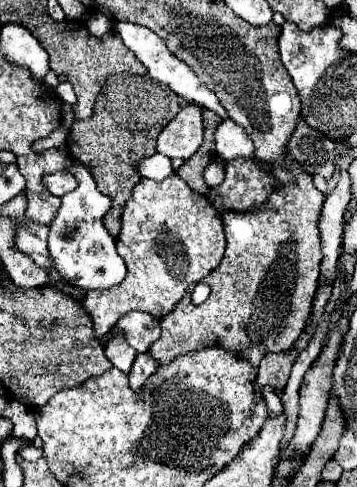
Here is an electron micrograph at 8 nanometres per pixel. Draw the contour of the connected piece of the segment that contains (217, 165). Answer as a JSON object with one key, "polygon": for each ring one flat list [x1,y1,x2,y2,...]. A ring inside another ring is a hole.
{"polygon":[[214,159,206,169,204,169,204,179,208,187,216,187,224,181,224,165,220,159]]}

